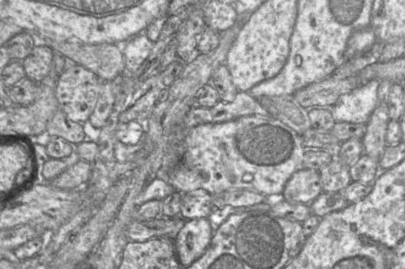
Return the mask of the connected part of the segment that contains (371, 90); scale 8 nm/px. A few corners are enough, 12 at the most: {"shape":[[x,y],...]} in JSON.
{"shape":[[380,80],[340,96],[335,122],[367,124],[378,105]]}

